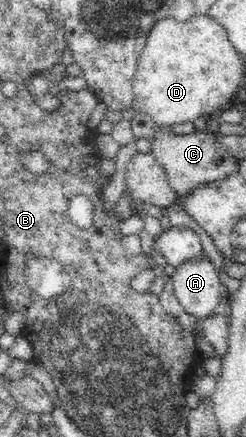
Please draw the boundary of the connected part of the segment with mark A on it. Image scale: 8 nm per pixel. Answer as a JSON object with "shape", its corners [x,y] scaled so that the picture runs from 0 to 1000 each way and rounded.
{"shape":[[[841,584],[776,590],[695,632],[707,673],[740,700],[736,714],[837,732],[878,716],[898,693],[898,641],[882,613]]]}

